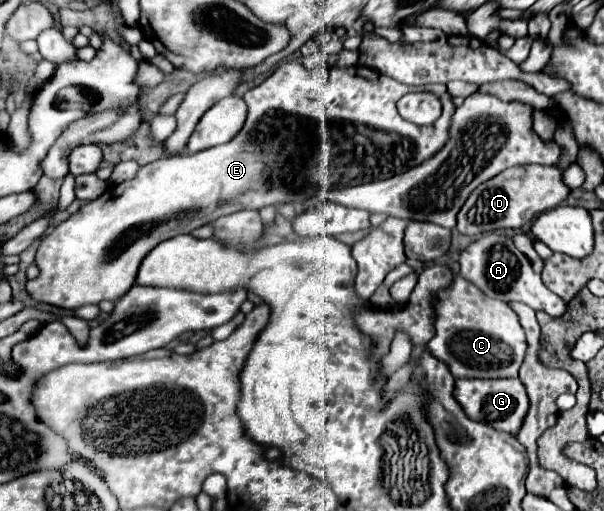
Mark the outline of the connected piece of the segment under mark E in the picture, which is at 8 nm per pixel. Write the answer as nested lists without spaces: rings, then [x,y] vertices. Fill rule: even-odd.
[[[300,60],[282,64],[260,86],[244,94],[244,102],[248,104],[248,118],[244,128],[230,142],[192,156],[180,154],[142,166],[136,178],[114,186],[112,192],[108,188],[100,198],[82,206],[76,214],[72,214],[66,222],[42,238],[36,252],[40,276],[26,282],[26,292],[36,302],[66,310],[76,310],[86,304],[100,304],[102,300],[116,302],[136,282],[142,258],[162,240],[178,234],[190,234],[192,230],[214,222],[224,214],[234,214],[246,208],[260,210],[280,202],[294,202],[298,206],[322,190],[386,180],[394,174],[402,174],[414,166],[420,166],[448,142],[450,118],[456,106],[444,84],[432,84],[430,92],[436,94],[444,106],[442,116],[430,126],[406,122],[398,114],[396,102],[414,90],[418,88],[394,82],[394,78],[386,78],[384,74],[378,74],[376,70],[360,64],[350,68],[320,66],[316,70],[306,70]]]

